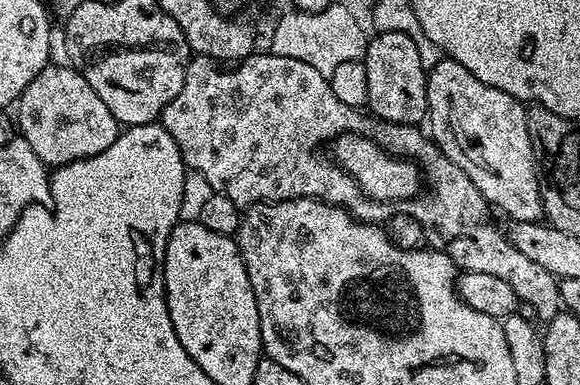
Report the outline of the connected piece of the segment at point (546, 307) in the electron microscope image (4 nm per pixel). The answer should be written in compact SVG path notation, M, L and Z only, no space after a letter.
M463 224L463 228L455 228L455 232L463 232L467 240L453 238L446 245L445 251L460 269L469 272L480 272L481 274L493 274L496 278L501 278L519 296L524 305L527 304L540 316L543 322L552 320L561 311L561 301L559 299L559 280L545 266L537 266L537 262L525 258L513 242L506 231L493 224L490 228L483 228L483 224Z

